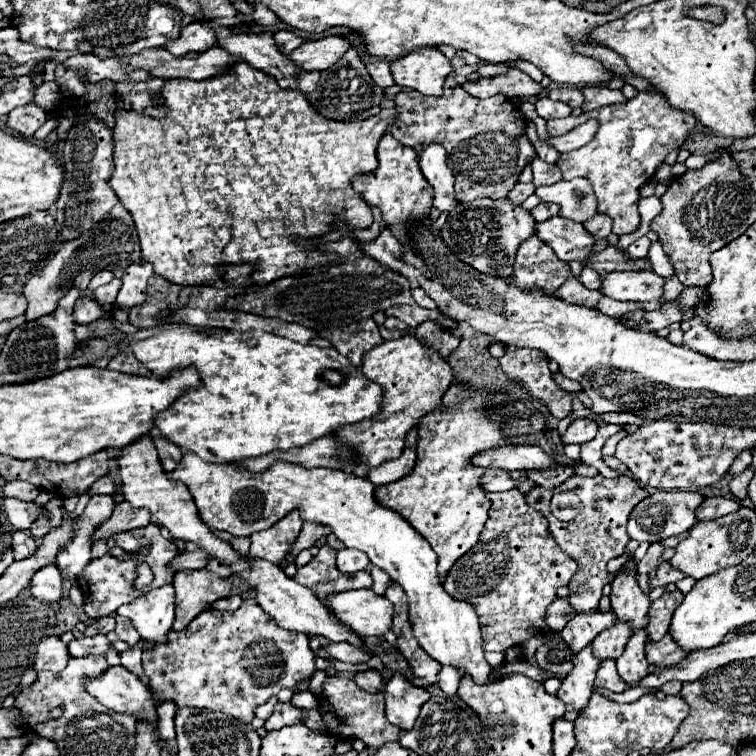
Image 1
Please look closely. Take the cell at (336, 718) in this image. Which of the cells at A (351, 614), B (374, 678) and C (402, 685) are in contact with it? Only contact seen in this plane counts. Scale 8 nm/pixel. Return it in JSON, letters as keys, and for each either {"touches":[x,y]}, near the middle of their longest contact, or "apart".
{"A":"apart","B":{"touches":[364,689]},"C":{"touches":[385,713]}}

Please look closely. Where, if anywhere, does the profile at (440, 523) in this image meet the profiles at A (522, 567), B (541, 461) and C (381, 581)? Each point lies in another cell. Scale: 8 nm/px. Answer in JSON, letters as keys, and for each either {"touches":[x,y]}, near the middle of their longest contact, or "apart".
{"A":{"touches":[476,540]},"B":{"touches":[486,450]},"C":"apart"}

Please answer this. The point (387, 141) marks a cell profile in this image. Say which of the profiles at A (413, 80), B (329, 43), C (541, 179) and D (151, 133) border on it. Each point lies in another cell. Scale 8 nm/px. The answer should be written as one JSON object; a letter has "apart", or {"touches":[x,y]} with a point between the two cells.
{"A":"apart","B":"apart","C":"apart","D":{"touches":[367,173]}}

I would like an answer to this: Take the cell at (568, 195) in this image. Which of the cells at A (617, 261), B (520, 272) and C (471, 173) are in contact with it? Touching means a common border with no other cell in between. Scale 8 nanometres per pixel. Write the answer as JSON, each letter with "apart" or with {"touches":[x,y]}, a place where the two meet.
{"A":"apart","B":"apart","C":"apart"}

